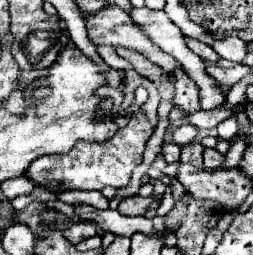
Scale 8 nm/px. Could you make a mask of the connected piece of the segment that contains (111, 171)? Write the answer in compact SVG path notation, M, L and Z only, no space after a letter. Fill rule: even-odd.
M139 108L127 126L107 142L77 142L69 154L63 156L41 156L37 158L25 176L35 184L59 194L65 190L103 190L105 186L123 188L131 180L131 172L143 160L145 142L151 138L153 126Z

